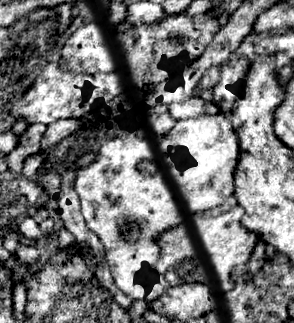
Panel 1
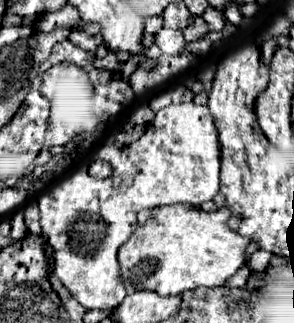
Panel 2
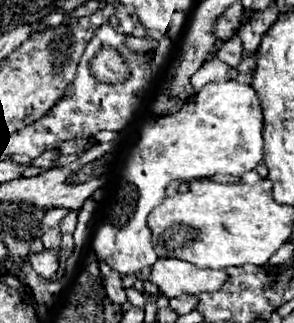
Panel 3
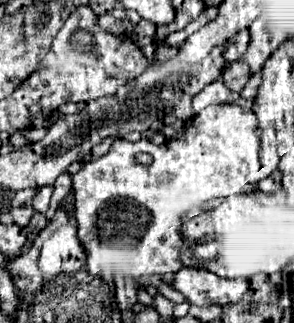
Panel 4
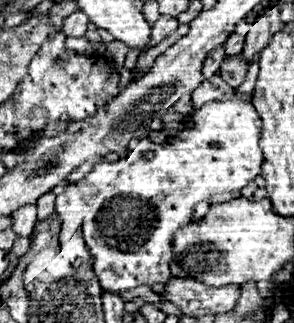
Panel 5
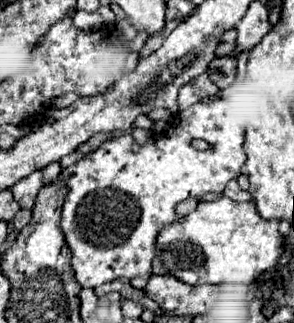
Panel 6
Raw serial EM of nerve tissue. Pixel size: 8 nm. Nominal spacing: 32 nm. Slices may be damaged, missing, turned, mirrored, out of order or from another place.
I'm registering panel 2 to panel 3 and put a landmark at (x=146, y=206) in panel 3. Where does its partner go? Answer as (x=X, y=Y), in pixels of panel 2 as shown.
(x=119, y=240)

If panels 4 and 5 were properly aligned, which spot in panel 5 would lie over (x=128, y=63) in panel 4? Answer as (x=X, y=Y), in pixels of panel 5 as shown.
(x=103, y=82)

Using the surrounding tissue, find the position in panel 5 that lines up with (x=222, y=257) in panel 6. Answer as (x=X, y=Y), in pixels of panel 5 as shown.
(x=244, y=256)

